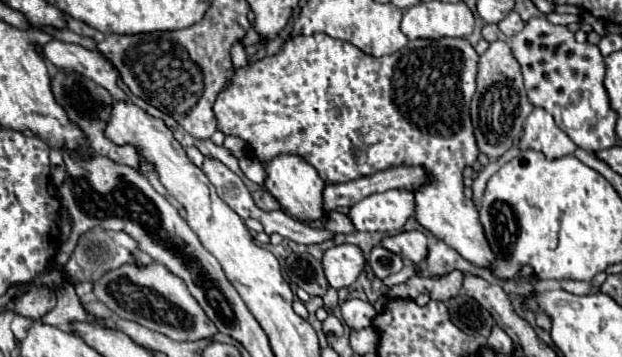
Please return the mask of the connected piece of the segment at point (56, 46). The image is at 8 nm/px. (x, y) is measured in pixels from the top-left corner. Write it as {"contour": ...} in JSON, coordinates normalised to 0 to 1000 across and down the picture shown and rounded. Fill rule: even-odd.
{"contour":[[[80,112],[77,123],[68,129],[68,157],[74,174],[87,179],[90,190],[129,202],[132,213],[177,252],[177,263],[193,286],[206,286],[206,269],[186,241],[186,218],[190,218],[186,190],[164,151],[145,146],[125,123]]]}

